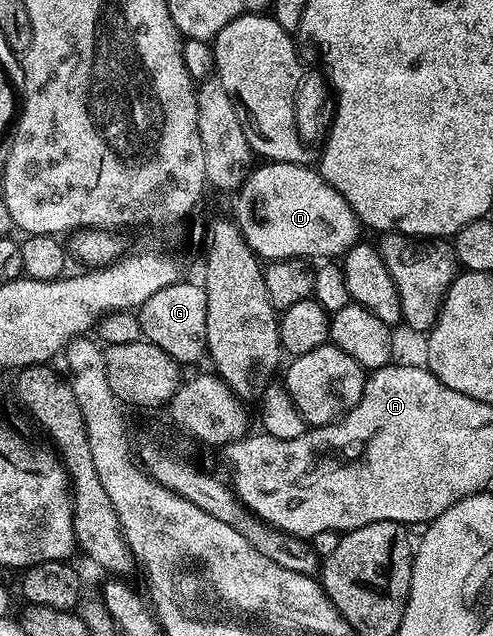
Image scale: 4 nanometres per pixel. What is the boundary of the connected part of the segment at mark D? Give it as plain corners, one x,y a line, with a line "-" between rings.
265,161
254,166
236,199
237,216
235,216
235,222
245,234
249,248
265,261
310,257
309,255
341,257
362,238
363,224
351,209
351,205
330,183
325,182
320,170
313,168
312,171
305,163

